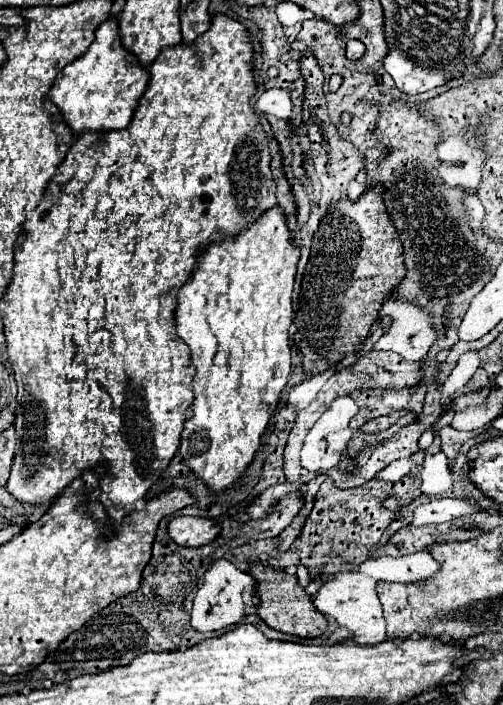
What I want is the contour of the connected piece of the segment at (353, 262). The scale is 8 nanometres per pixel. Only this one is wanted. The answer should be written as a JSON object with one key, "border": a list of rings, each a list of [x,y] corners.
{"border":[[[381,186],[369,188],[353,204],[347,198],[335,202],[329,208],[329,212],[321,218],[319,230],[313,236],[311,256],[301,282],[299,310],[295,314],[295,326],[297,326],[295,346],[303,356],[303,372],[309,376],[323,374],[325,370],[329,370],[329,356],[331,356],[331,368],[333,368],[337,366],[337,362],[343,360],[343,356],[353,354],[357,344],[361,344],[369,336],[373,322],[377,322],[385,296],[395,292],[403,276],[405,276],[403,246],[385,210]]]}

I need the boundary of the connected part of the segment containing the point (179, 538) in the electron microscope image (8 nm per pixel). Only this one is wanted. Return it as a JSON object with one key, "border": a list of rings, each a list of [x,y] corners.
{"border":[[[175,516],[167,524],[167,534],[171,540],[175,540],[179,546],[203,546],[209,544],[217,532],[219,524],[209,518],[197,518],[197,516]]]}

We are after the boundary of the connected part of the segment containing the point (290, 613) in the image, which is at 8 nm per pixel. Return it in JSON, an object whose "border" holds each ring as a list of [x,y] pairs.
{"border":[[[261,564],[251,566],[249,574],[257,580],[257,594],[259,594],[257,614],[269,628],[279,630],[283,634],[301,636],[301,638],[315,638],[327,630],[325,616],[319,614],[319,610],[315,610],[311,596],[305,592],[305,588],[299,586],[295,576],[271,566],[261,566]]]}

